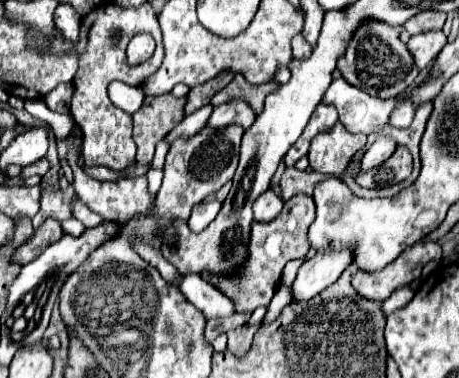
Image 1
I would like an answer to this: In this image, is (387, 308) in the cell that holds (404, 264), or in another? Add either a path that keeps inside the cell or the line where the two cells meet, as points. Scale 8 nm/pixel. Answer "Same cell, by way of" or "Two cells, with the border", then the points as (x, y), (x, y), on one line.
Two cells, with the border (380, 302), (387, 299), (387, 297), (390, 297), (397, 289), (409, 286)

